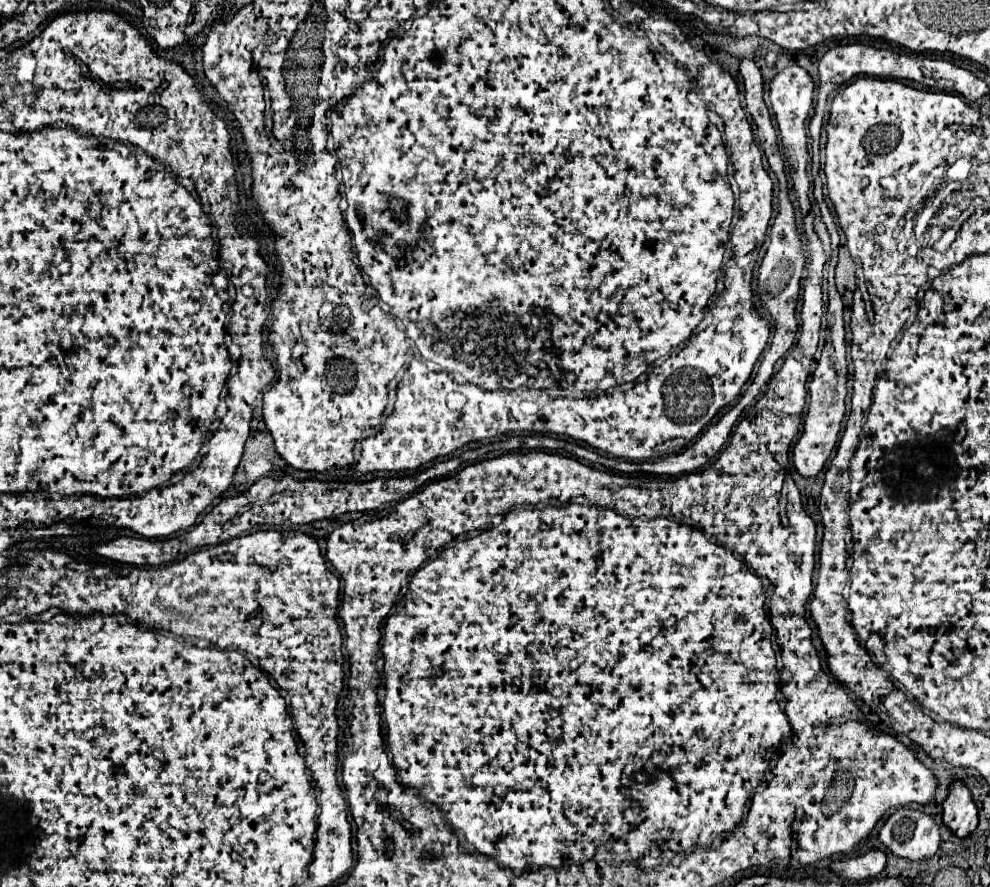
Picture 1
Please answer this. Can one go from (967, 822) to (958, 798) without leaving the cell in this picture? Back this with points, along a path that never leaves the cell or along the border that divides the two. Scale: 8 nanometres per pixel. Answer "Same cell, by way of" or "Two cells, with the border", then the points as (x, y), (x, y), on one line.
Same cell, by way of (970, 815)

